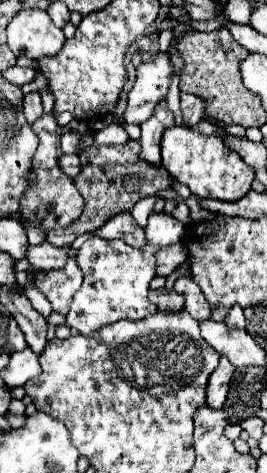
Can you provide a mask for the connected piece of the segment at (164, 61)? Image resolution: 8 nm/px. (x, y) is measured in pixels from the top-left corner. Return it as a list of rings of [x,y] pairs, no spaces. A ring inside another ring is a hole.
[[[160,53],[154,61],[142,63],[136,69],[136,73],[138,79],[132,91],[128,93],[124,123],[140,125],[152,115],[158,101],[166,97],[166,91],[170,87],[170,75],[172,75],[170,59],[166,53]]]

